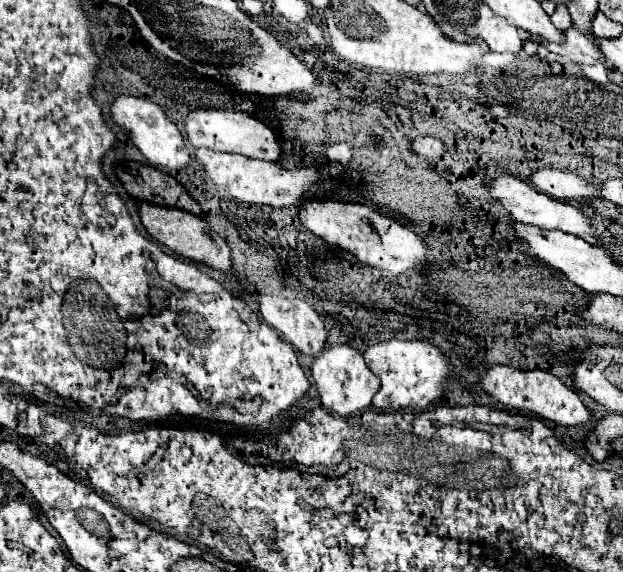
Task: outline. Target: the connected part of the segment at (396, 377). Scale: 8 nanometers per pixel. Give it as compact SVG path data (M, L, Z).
M390 340L390 342L378 342L370 346L364 354L366 366L382 380L382 388L372 400L372 406L380 410L398 410L398 408L418 408L424 410L442 396L446 388L446 378L454 370L452 364L448 364L446 356L434 348L428 342L422 340Z

